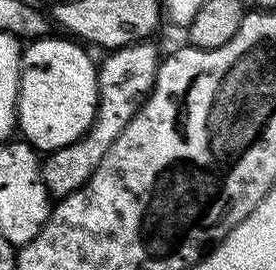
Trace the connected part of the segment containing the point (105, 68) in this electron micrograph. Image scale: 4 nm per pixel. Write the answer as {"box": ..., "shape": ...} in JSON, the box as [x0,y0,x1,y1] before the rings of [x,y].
{"box":[42,40,161,199],"shape":[[[150,40],[136,41],[134,44],[112,49],[107,58],[98,62],[99,70],[99,102],[95,108],[93,123],[73,143],[60,149],[52,149],[42,158],[43,178],[52,198],[62,199],[73,191],[77,191],[101,167],[101,159],[109,152],[109,147],[121,135],[135,117],[140,105],[146,101],[155,86],[155,76],[159,70],[161,52]]]}

